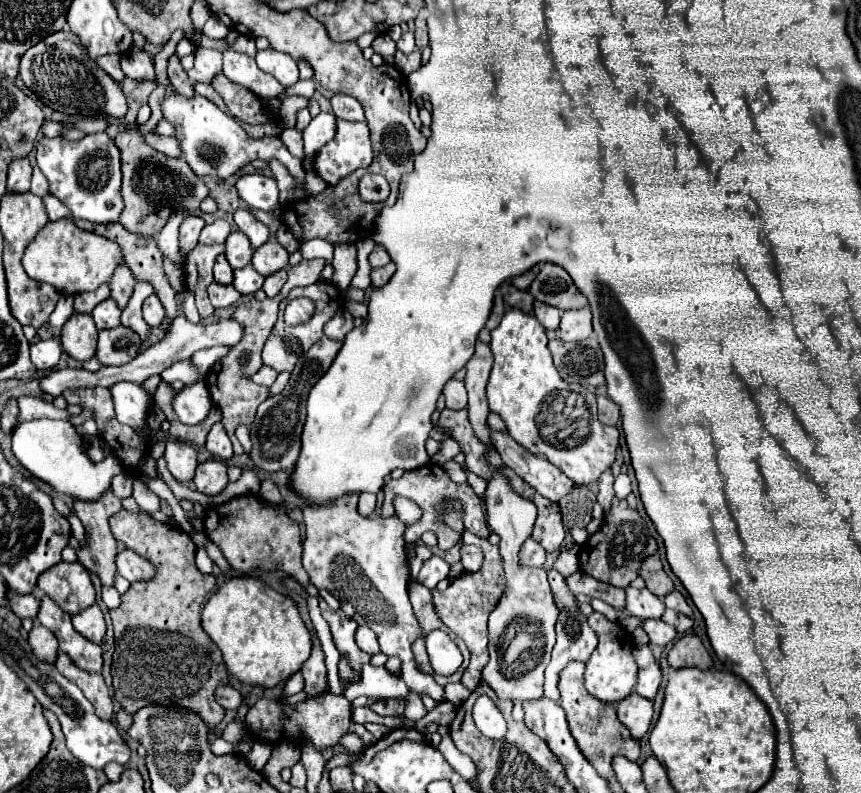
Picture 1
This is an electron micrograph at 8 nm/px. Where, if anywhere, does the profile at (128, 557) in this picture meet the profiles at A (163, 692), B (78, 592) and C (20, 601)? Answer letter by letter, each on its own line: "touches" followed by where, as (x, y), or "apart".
A: touches (147, 560)
B: apart
C: apart

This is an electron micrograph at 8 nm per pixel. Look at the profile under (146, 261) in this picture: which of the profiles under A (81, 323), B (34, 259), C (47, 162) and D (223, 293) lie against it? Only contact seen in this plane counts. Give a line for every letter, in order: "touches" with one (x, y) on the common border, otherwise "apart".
A: apart
B: touches (111, 240)
C: touches (104, 223)
D: apart

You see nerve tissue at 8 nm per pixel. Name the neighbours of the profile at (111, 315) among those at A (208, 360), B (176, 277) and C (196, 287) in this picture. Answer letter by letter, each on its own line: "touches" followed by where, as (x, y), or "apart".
A: apart
B: apart
C: apart

